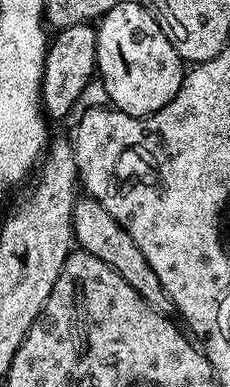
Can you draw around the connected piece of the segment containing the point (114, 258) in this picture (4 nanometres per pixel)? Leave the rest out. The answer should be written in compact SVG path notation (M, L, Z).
M77 198L72 218L72 238L79 250L98 257L98 261L110 264L118 277L122 277L122 281L126 281L126 285L130 285L130 289L134 289L134 293L143 297L154 310L167 316L173 314L172 302L166 289L162 289L162 281L158 281L158 273L150 269L150 261L146 261L146 257L142 257L142 249L134 245L134 237L130 237L130 233L126 233L126 229L122 229L122 225L118 225L118 221L114 221L114 217L106 213L106 209L102 209L97 199Z

